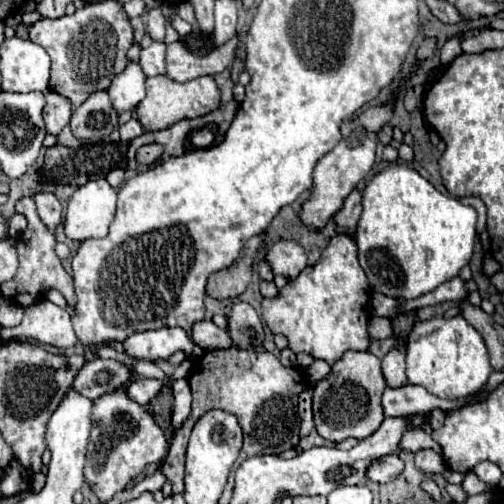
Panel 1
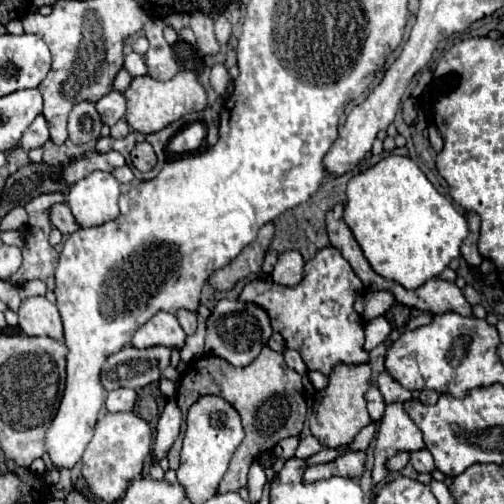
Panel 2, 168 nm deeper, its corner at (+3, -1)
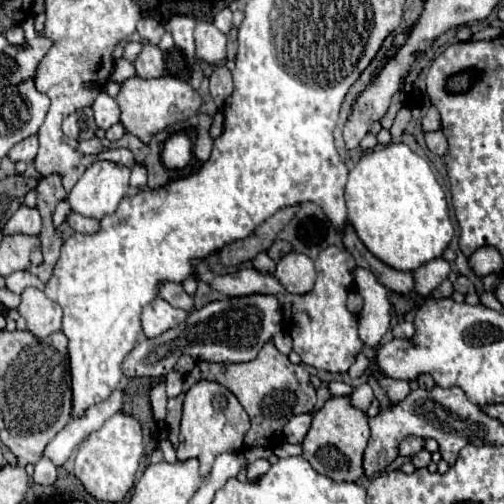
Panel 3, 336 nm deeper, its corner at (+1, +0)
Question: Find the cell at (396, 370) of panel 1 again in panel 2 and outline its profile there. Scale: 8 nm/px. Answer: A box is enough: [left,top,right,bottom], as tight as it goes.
[372,402,422,500]

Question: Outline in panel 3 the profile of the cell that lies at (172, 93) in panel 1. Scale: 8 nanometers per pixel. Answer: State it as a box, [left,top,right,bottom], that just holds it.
[116,77,202,143]

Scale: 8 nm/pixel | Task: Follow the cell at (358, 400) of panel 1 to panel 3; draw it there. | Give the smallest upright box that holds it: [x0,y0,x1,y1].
[302,397,370,483]

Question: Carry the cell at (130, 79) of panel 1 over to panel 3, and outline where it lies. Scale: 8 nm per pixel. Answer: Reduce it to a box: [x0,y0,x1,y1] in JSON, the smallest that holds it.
[92,91,120,131]

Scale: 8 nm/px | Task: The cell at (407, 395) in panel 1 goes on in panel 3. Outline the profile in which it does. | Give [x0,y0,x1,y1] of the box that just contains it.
[350,383,374,411]

